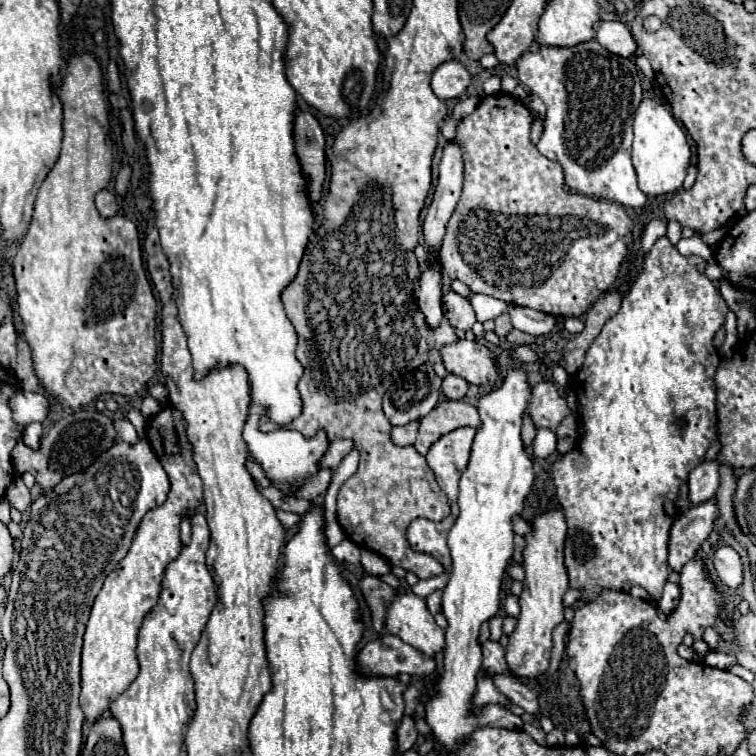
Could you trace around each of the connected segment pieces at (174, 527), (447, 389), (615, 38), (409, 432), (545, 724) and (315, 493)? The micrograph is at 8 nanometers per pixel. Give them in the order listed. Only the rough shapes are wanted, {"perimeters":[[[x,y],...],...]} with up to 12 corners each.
{"perimeters":[[[183,415],[147,437],[169,475],[91,607],[81,651],[89,723],[137,677],[137,631],[203,501]],[[457,375],[443,379],[441,391],[447,399],[463,399],[467,381]],[[599,21],[595,41],[607,51],[631,57],[635,39],[621,21]],[[419,421],[393,427],[395,445],[413,445]],[[495,675],[497,689],[539,721],[545,733],[551,719],[539,711],[537,693],[507,675]],[[321,469],[307,477],[295,491],[297,497],[313,499],[327,493],[333,469]]]}

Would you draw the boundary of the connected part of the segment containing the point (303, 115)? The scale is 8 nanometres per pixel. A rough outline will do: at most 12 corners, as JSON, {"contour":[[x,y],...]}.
{"contour":[[297,111],[295,149],[317,203],[325,179],[325,137],[317,119]]}

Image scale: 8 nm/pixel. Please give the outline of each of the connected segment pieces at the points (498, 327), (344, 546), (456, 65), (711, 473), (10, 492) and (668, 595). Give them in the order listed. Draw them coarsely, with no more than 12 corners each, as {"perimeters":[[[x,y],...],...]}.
{"perimeters":[[[509,315],[495,319],[495,333],[505,337],[513,327]],[[343,539],[331,553],[344,564],[360,564],[361,548]],[[459,61],[433,71],[431,89],[441,101],[463,97],[471,77]],[[719,461],[689,473],[689,499],[699,505],[719,487]],[[21,479],[7,489],[7,501],[19,511],[31,505],[29,491]],[[667,583],[659,599],[659,609],[671,613],[681,595],[675,583]]]}

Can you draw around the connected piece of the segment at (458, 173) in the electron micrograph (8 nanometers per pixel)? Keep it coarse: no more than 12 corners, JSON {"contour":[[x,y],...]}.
{"contour":[[447,141],[423,221],[425,249],[439,249],[463,189],[463,153]]}

